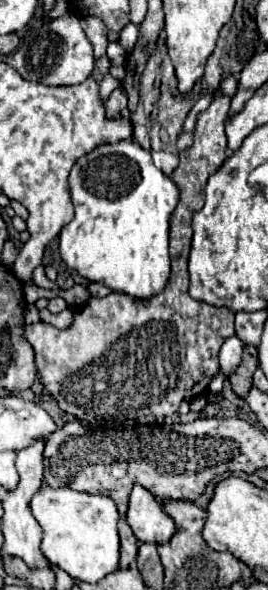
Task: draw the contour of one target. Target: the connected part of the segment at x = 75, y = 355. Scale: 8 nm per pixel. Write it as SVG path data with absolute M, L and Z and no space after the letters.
M217 95L209 109L197 115L197 125L193 131L191 147L179 153L179 165L173 171L171 179L179 187L179 203L171 213L171 277L165 289L151 299L135 299L125 293L111 293L109 297L97 299L91 297L85 307L75 315L75 323L69 329L55 329L49 323L25 325L25 339L35 349L35 363L39 369L39 379L45 389L57 399L59 407L65 413L73 413L79 421L91 423L97 419L137 419L143 415L173 415L183 399L191 399L203 395L207 391L209 381L219 371L219 349L229 335L235 335L233 319L235 313L227 307L213 307L203 301L195 301L189 295L189 251L191 251L191 217L195 211L203 207L203 189L207 177L215 173L221 163L227 159L227 137L225 137L225 121L229 117L229 95Z

